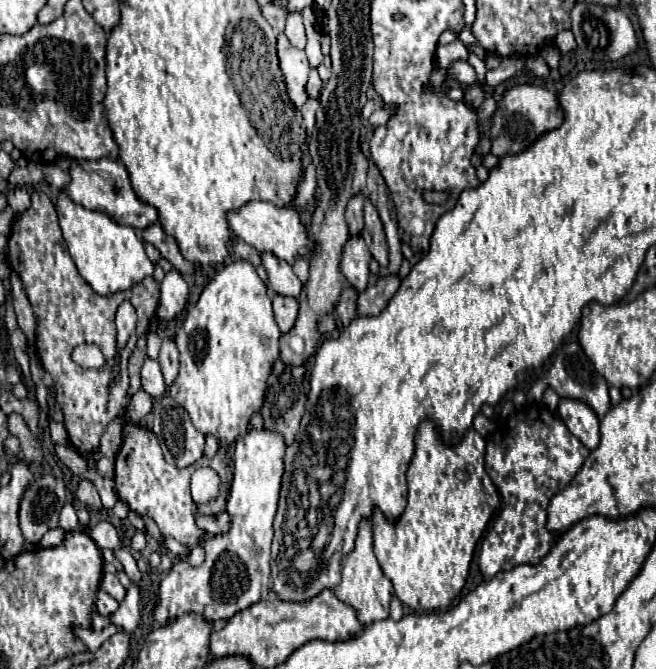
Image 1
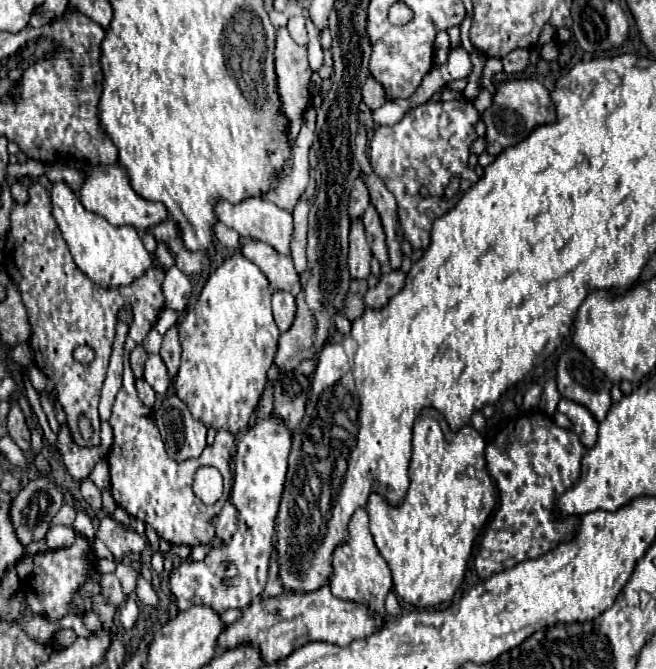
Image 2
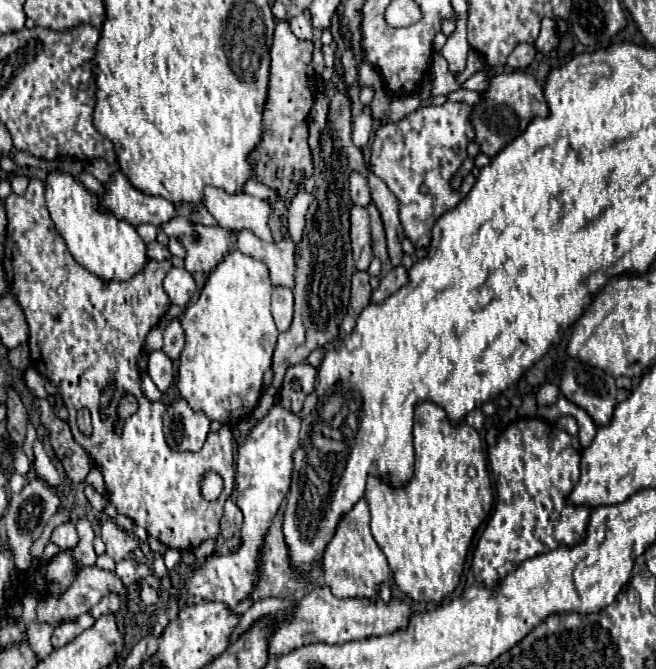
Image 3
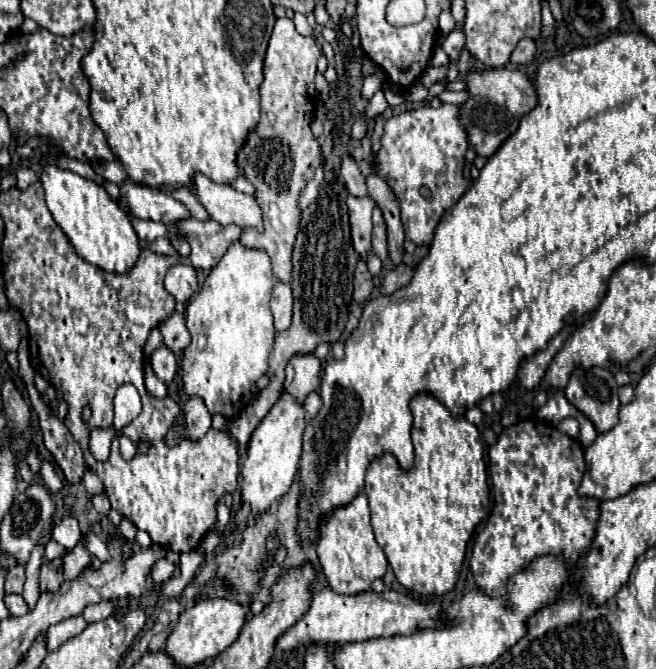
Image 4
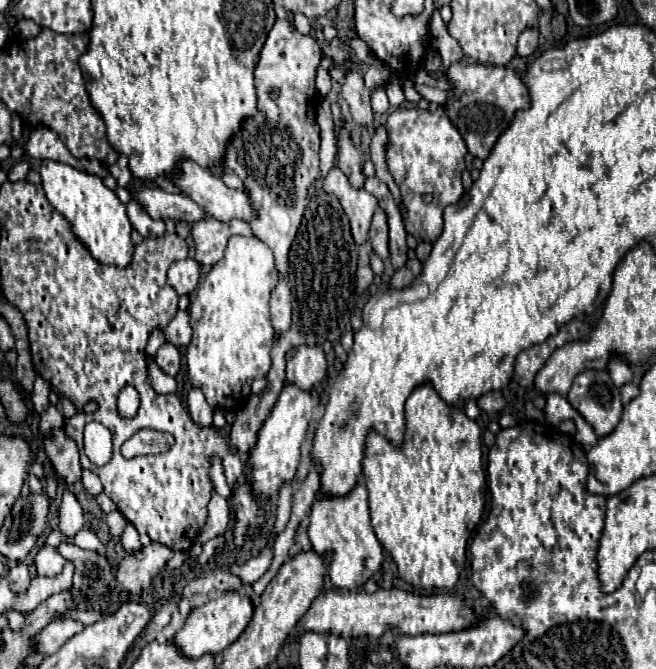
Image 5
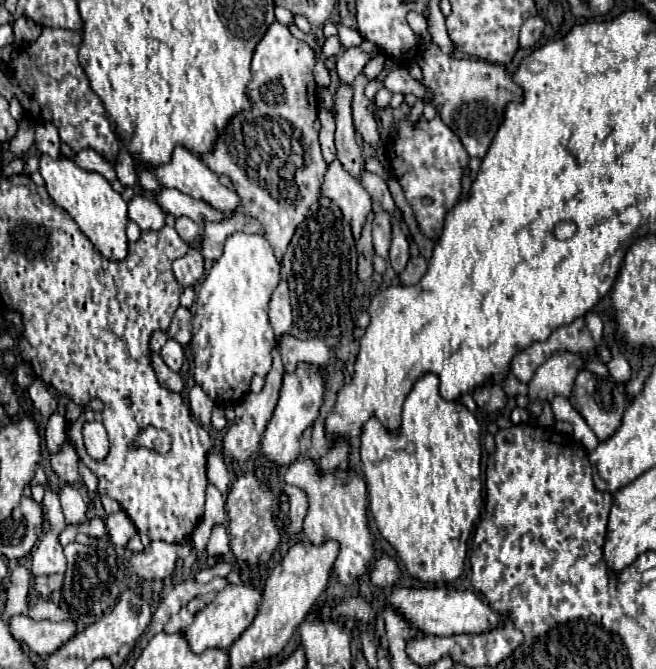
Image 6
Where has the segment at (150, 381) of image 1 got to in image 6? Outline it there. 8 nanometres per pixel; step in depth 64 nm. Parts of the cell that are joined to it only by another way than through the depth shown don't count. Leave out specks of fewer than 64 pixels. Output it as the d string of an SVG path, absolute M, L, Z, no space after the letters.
M168 340L164 346L162 346L162 352L160 352L162 360L166 362L166 366L174 372L180 372L180 366L184 362L184 352L182 352L182 346L174 340Z

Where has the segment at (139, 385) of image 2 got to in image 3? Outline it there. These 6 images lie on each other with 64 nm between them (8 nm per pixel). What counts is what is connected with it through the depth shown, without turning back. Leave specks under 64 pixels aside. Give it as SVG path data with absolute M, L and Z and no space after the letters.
M142 378L140 388L142 388L142 392L144 392L144 396L146 396L148 400L158 400L158 398L162 396L162 394L160 394L160 390L152 384L152 380L150 380L150 378Z

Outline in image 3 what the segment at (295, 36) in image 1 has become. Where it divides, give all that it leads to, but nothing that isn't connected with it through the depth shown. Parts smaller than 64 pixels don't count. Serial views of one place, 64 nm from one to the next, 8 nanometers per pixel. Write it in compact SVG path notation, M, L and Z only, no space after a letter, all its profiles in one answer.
M304 14L290 18L288 24L290 24L290 28L298 40L312 40L312 24L308 22L308 18Z

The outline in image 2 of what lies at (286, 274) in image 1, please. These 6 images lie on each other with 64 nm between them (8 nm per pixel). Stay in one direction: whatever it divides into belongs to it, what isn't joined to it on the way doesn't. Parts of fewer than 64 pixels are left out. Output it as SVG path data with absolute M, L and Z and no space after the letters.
M244 238L242 254L266 274L272 290L284 290L294 296L300 292L300 276L296 274L290 256L280 256L274 248Z

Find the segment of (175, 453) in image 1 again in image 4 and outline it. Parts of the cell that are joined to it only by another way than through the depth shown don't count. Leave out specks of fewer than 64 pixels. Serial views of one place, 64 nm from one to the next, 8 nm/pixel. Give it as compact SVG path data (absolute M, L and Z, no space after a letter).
M190 398L186 404L182 404L178 420L182 420L180 426L172 426L166 436L168 446L176 446L182 440L198 442L204 438L204 434L210 430L210 424L212 424L212 416L204 408L202 400L196 400L196 398Z

